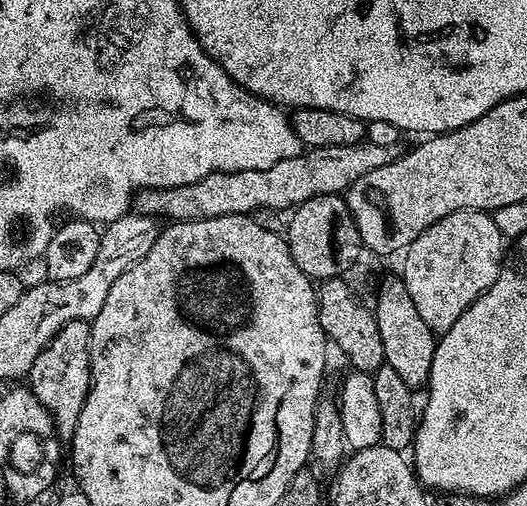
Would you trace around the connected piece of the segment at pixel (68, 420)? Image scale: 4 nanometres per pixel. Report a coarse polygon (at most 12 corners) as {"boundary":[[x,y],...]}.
{"boundary":[[67,322],[29,388],[70,439],[91,387],[91,324]]}

